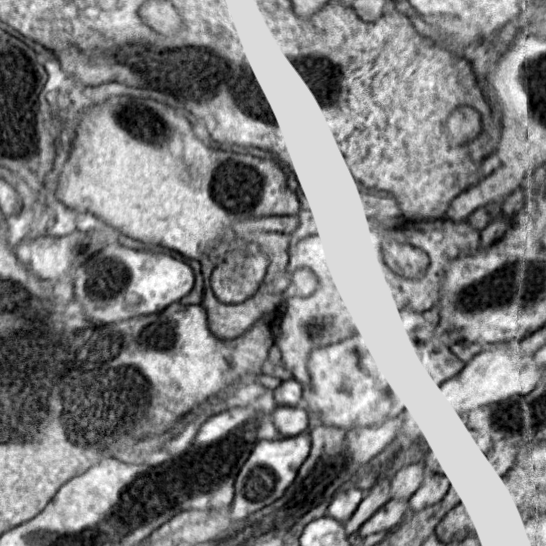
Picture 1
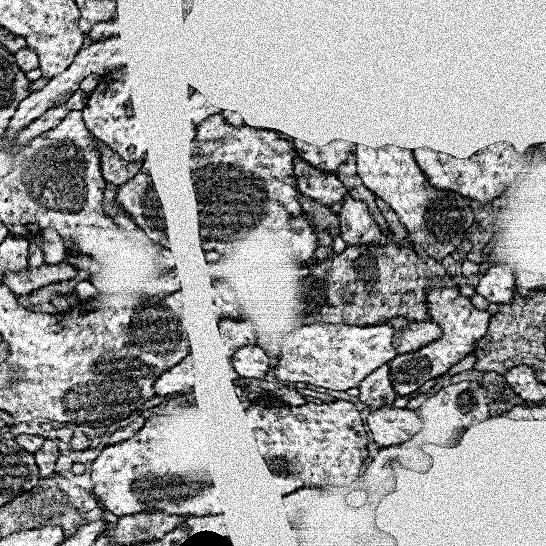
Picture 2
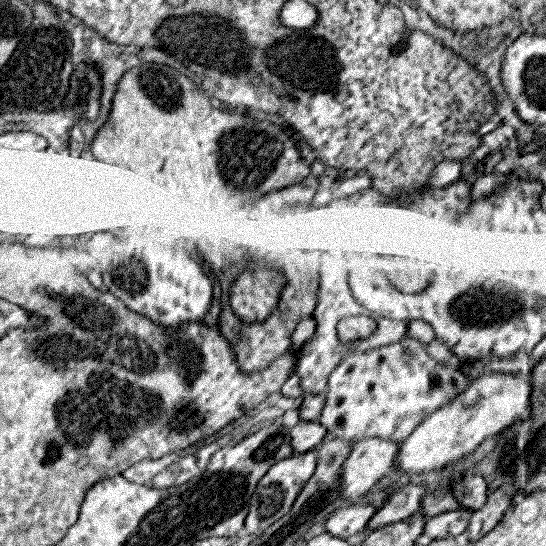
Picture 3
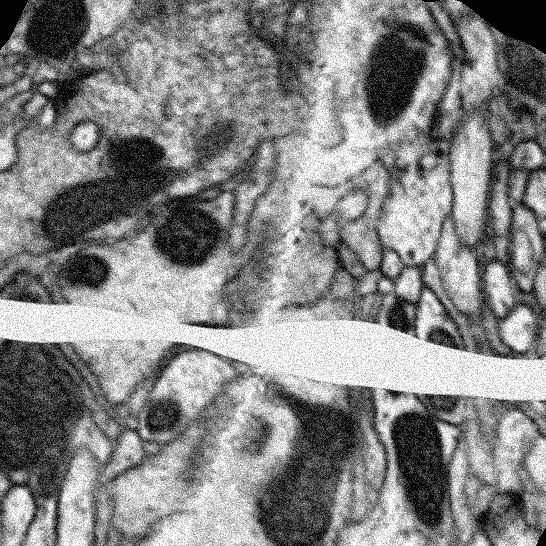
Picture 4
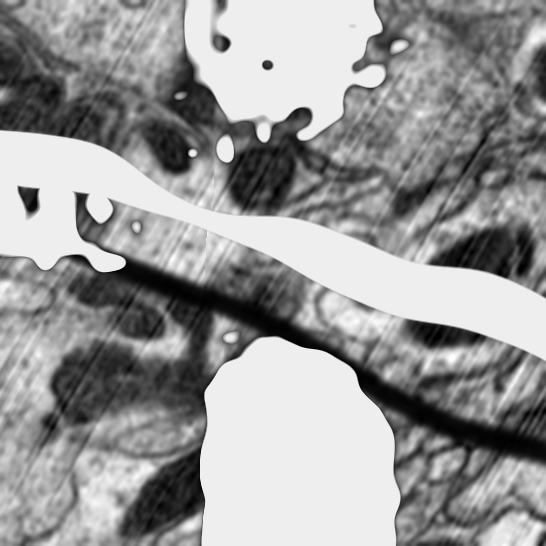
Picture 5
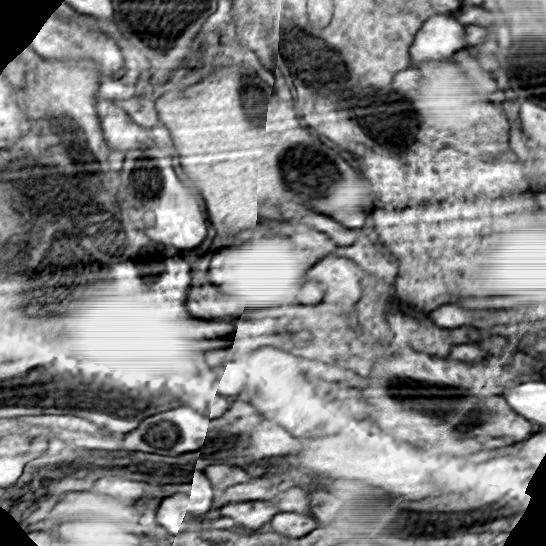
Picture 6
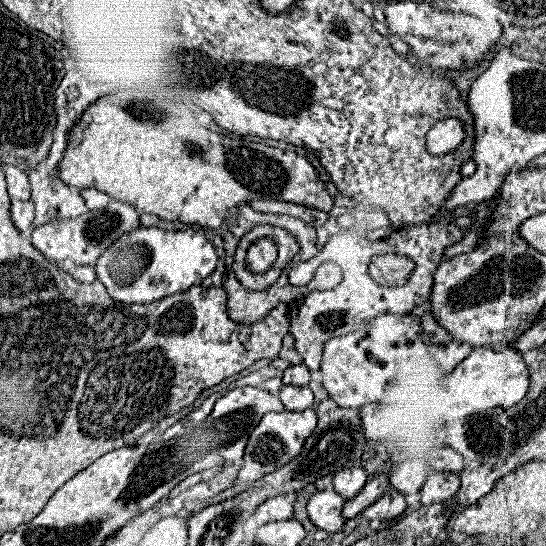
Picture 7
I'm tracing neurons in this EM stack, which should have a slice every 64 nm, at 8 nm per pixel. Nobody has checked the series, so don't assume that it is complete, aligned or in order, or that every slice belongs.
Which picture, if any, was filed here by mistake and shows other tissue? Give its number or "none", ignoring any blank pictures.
2

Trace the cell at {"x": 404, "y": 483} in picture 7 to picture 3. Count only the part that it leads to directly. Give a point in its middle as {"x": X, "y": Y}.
{"x": 438, "y": 501}

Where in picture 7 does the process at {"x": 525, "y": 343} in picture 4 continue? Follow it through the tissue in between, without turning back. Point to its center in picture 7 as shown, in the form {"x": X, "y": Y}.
{"x": 326, "y": 512}

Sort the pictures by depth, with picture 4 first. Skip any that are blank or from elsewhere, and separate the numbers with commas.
4, 5, 3, 6, 1, 7

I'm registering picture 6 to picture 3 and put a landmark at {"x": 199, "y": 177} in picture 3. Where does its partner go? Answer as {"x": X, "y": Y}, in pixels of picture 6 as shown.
{"x": 247, "y": 189}

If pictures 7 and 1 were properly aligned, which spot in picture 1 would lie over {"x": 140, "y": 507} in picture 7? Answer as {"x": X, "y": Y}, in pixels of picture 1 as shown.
{"x": 132, "y": 533}

